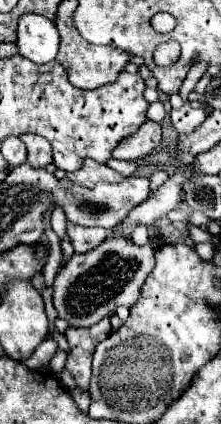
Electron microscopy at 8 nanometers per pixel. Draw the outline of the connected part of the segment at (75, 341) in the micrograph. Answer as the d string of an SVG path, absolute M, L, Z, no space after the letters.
M109 316L103 318L99 324L89 328L67 328L65 338L69 342L69 354L67 354L67 370L75 378L75 382L87 392L89 380L91 380L91 356L95 346L105 340L111 332Z

